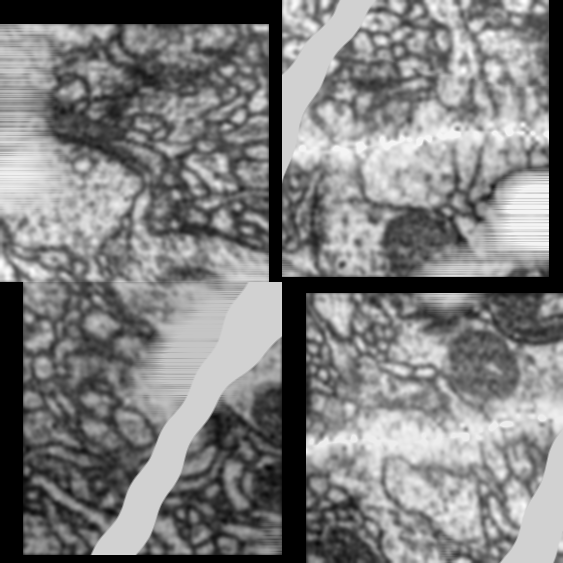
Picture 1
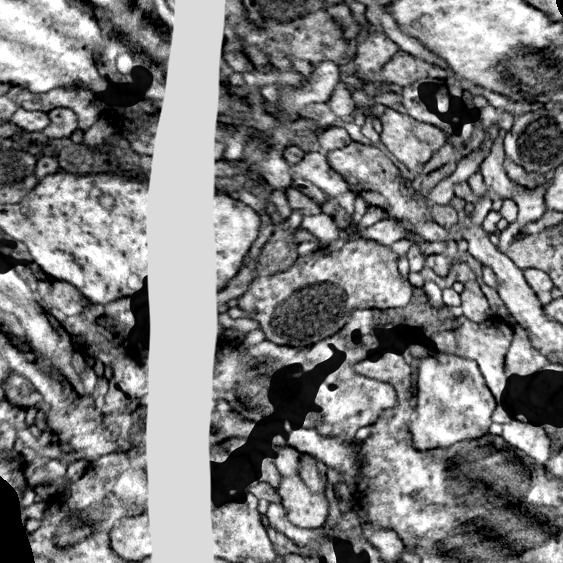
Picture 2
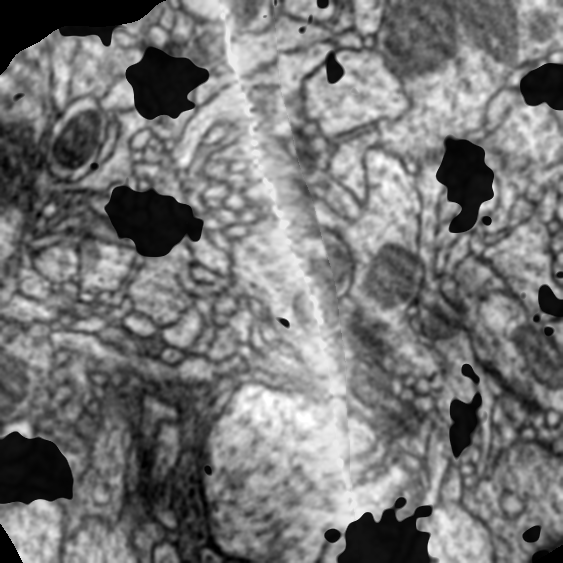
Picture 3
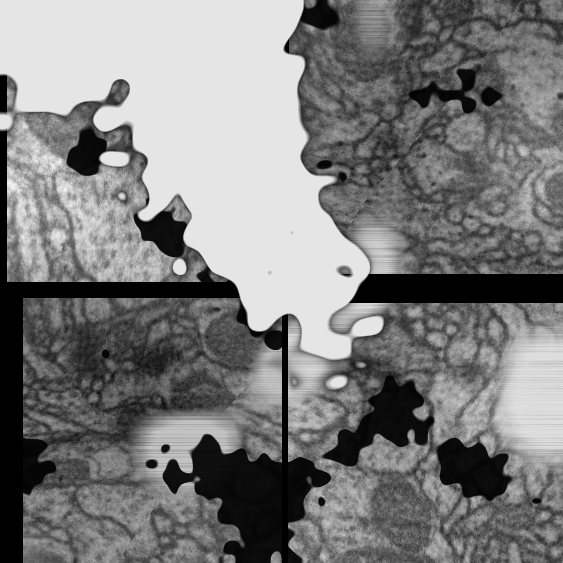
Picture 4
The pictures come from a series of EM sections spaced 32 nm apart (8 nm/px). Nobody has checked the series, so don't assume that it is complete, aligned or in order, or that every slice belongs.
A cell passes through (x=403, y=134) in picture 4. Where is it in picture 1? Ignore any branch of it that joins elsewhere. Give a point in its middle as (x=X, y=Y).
(x=101, y=324)

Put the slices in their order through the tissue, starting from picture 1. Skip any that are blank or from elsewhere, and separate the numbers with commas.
1, 2, 3, 4

